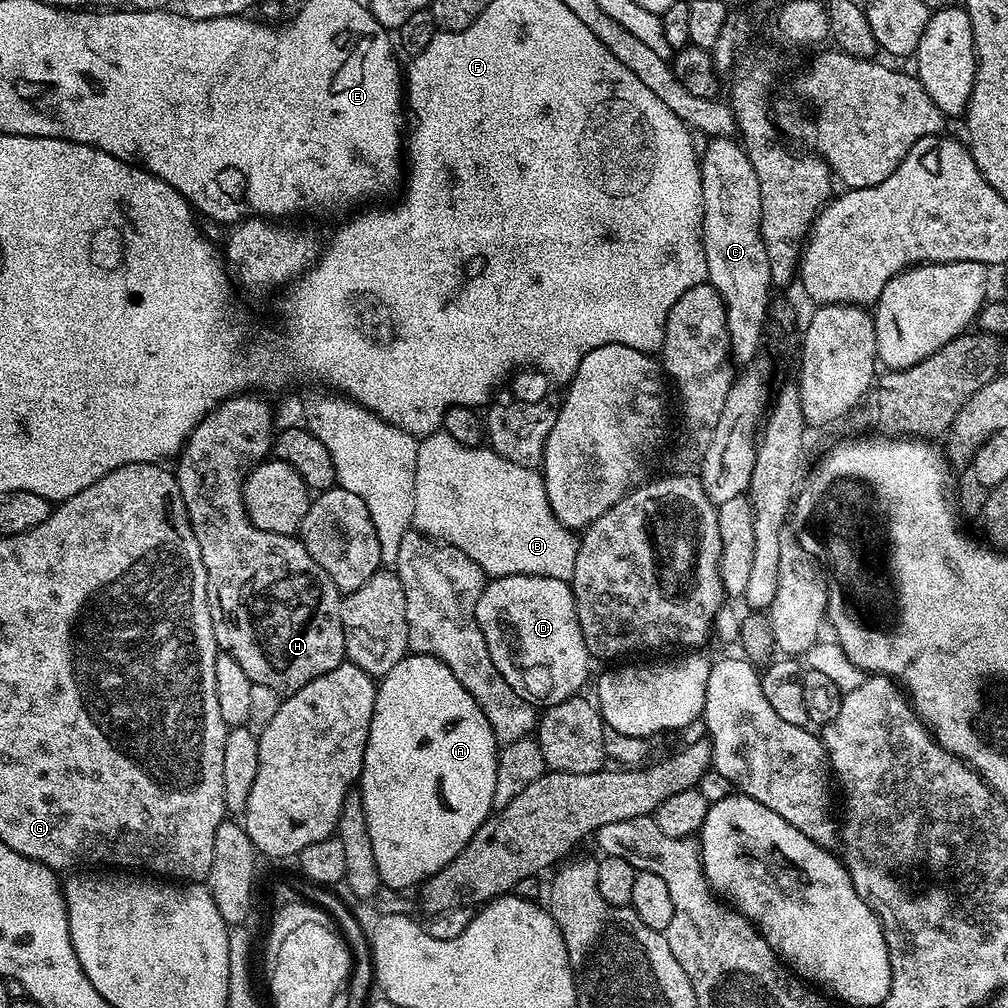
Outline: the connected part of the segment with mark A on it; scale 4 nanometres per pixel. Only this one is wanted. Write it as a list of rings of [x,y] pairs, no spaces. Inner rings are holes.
[[[408,654],[389,673],[379,681],[374,702],[374,714],[370,718],[370,734],[366,742],[364,755],[364,769],[360,772],[358,791],[362,798],[362,806],[366,810],[366,826],[370,826],[370,843],[374,846],[374,862],[378,862],[378,874],[387,887],[397,890],[408,890],[411,884],[423,885],[428,877],[442,870],[471,842],[474,834],[492,815],[494,809],[494,782],[496,781],[496,758],[498,755],[498,741],[486,714],[482,714],[482,706],[450,674],[450,666],[446,666],[433,656]]]

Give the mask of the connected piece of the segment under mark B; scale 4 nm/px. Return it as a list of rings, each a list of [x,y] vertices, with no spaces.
[[[437,430],[432,435],[423,437],[418,443],[418,466],[414,474],[412,526],[415,531],[423,532],[425,536],[431,536],[433,540],[453,544],[455,548],[462,550],[462,554],[466,554],[474,562],[478,562],[478,566],[484,571],[485,577],[488,578],[526,574],[527,576],[545,576],[546,578],[571,581],[574,574],[574,558],[578,558],[578,546],[580,545],[577,533],[571,528],[562,526],[562,522],[558,522],[558,518],[550,510],[546,498],[544,478],[537,469],[518,466],[518,462],[510,462],[506,458],[502,458],[488,446],[478,448],[462,446],[462,442],[454,442],[454,438],[450,438],[442,430]]]

